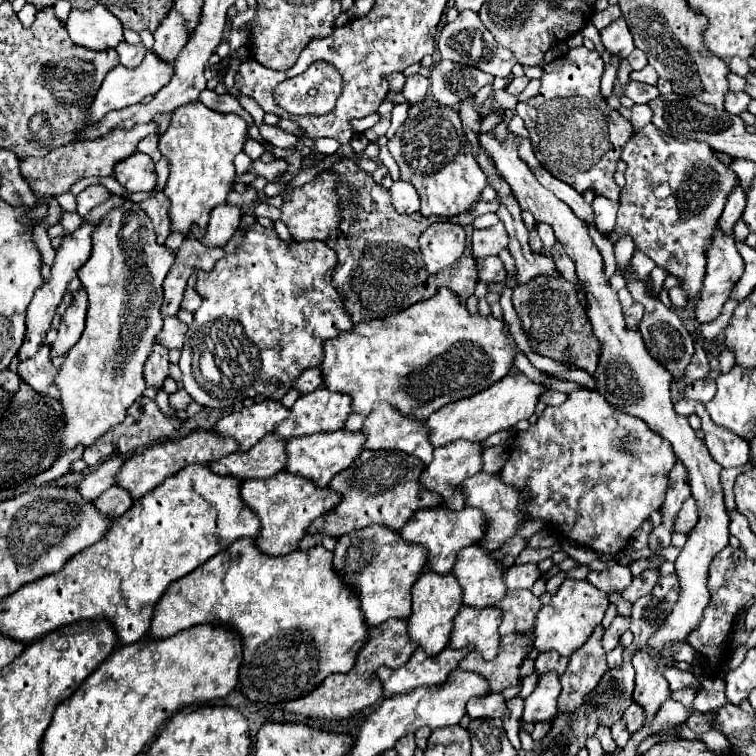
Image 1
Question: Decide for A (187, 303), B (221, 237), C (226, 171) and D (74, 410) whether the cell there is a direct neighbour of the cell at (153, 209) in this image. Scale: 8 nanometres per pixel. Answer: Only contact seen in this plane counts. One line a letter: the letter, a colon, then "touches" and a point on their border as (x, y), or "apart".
A: apart
B: apart
C: touches (168, 210)
D: touches (152, 225)

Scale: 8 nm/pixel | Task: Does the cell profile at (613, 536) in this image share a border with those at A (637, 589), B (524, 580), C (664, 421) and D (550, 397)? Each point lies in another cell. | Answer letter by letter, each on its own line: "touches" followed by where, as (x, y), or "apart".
A: apart
B: apart
C: touches (641, 422)
D: touches (560, 404)

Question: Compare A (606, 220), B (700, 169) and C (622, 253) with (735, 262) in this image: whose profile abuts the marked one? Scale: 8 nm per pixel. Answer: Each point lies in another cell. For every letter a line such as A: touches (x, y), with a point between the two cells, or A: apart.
A: apart
B: touches (705, 263)
C: apart

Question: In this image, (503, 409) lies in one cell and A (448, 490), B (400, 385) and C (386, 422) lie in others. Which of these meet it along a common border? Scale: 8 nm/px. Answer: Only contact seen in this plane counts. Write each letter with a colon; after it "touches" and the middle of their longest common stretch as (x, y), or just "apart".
A: touches (458, 439)
B: touches (466, 397)
C: touches (428, 434)

